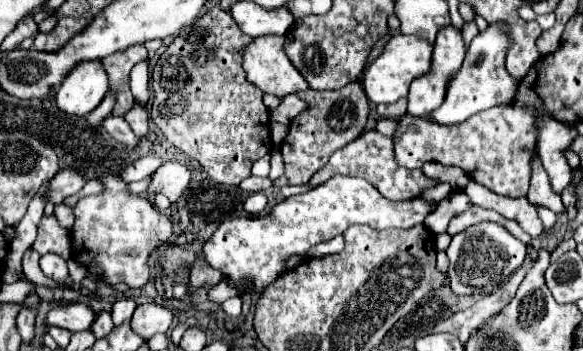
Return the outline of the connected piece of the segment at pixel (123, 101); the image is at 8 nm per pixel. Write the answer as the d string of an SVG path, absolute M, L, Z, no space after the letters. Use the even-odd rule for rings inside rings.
M133 44L127 50L121 50L103 58L103 66L109 74L109 86L117 90L117 104L113 108L113 114L123 116L133 104L131 100L133 94L129 90L129 72L139 60L145 60L145 58L147 58L147 48L143 44Z

